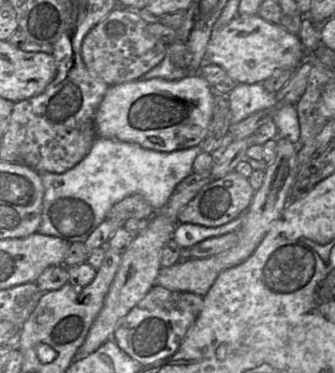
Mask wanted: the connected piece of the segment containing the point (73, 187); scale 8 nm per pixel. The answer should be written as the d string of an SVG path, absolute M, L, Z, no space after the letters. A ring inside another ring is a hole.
M96 138L87 155L70 170L61 174L40 173L45 193L38 232L70 243L84 242L116 203L134 194L142 195L155 211L159 210L175 187L193 173L199 147L159 152L134 143Z

